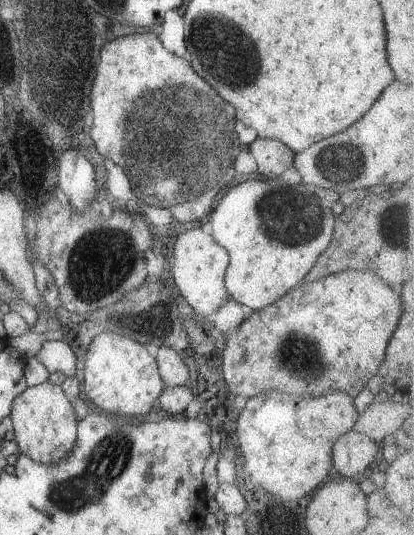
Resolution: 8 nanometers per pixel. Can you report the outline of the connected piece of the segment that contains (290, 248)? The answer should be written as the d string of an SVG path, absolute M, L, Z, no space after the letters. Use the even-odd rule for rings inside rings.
M248 180L230 188L220 198L210 212L206 227L214 241L228 252L230 264L225 273L225 288L231 299L253 311L260 311L304 282L316 260L330 245L334 233L334 214L328 201L322 204L320 200L301 183L291 185L284 180Z

